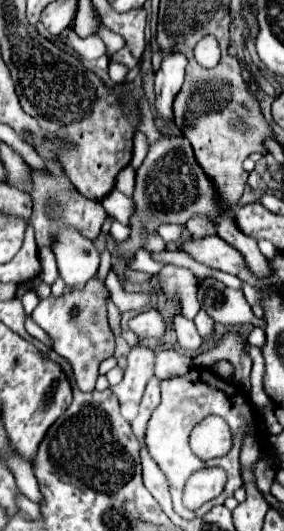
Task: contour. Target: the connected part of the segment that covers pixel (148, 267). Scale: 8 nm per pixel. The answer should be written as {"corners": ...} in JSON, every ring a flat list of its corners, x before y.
{"corners":[[136,249,136,253,128,259,128,269,132,269,132,271,144,271,144,273,156,275,162,267,164,267,164,263,152,261,150,251,146,251,146,249]]}

